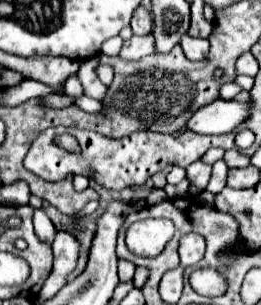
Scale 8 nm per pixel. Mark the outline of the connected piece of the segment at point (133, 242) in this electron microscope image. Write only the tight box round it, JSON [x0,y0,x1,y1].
[126,219,175,257]

